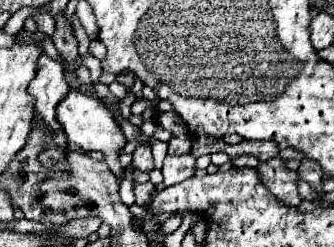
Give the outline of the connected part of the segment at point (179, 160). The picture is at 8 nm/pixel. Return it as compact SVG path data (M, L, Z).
M191 152L181 154L181 156L167 156L163 162L163 184L165 186L175 186L195 174L195 156Z

